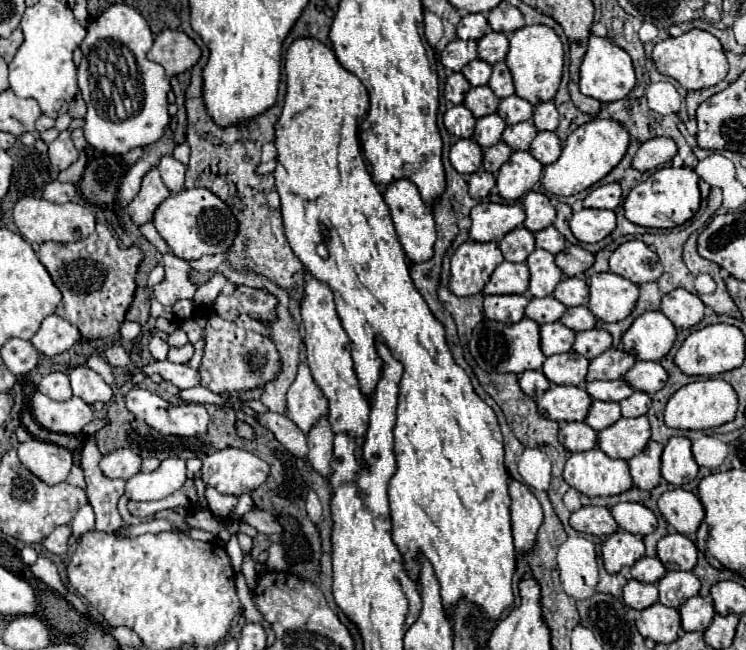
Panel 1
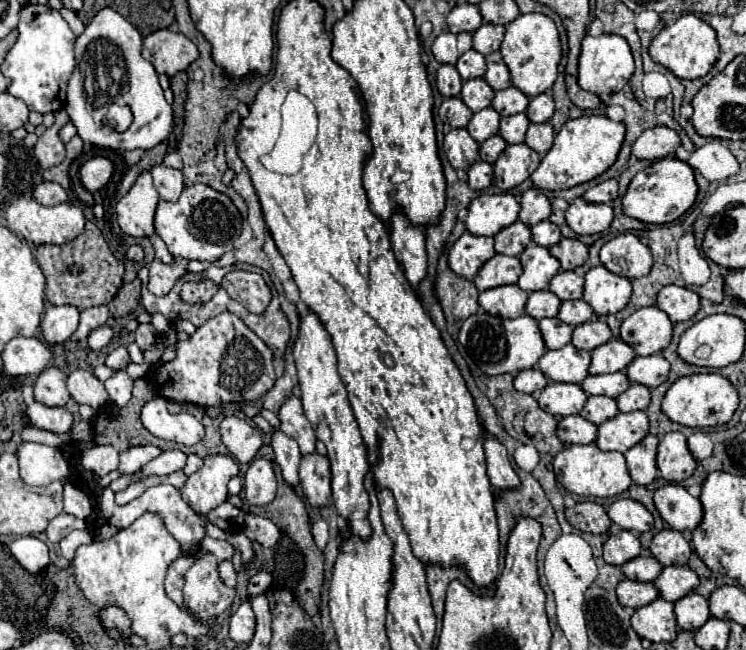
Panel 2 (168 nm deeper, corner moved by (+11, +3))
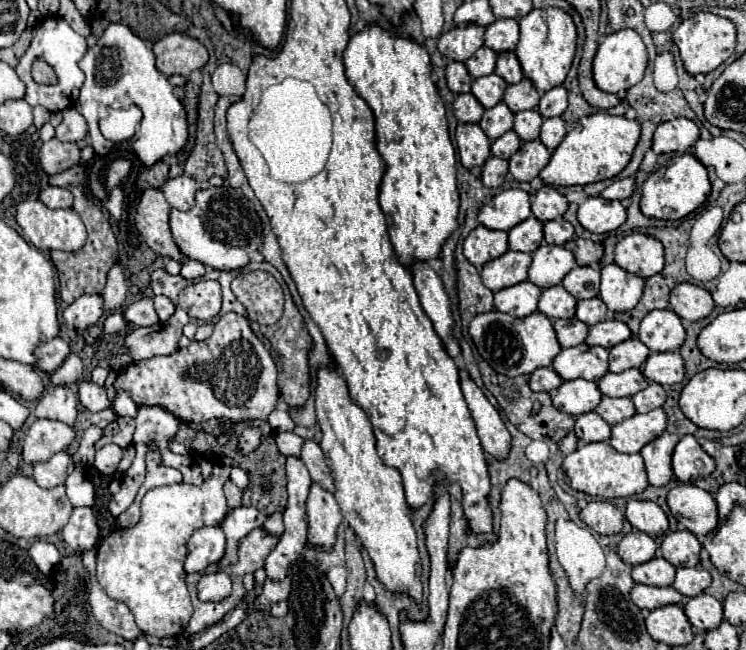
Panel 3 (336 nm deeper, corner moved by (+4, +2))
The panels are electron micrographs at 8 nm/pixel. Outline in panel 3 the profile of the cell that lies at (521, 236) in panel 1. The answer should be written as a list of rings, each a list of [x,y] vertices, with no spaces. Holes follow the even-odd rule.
[[[530,216],[528,220],[524,220],[518,226],[514,226],[508,232],[510,248],[512,250],[520,250],[520,252],[534,252],[542,244],[542,240],[544,240],[542,226],[544,224],[540,220],[536,220],[534,216]]]

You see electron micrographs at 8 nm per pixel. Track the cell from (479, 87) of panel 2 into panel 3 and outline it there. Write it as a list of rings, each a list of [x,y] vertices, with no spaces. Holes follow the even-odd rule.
[[[488,74],[482,78],[476,78],[472,84],[472,94],[478,98],[478,102],[484,108],[492,108],[498,102],[502,102],[504,90],[506,90],[506,80],[500,78],[498,74]]]

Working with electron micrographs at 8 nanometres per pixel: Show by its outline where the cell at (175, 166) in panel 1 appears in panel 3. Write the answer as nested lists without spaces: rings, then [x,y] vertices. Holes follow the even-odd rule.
[[[178,176],[174,180],[166,180],[162,192],[172,208],[190,210],[194,206],[194,194],[198,192],[198,184],[188,176]]]

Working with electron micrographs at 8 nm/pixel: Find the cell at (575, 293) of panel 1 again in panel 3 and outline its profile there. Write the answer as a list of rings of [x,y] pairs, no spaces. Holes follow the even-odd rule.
[[[576,266],[572,272],[566,274],[562,286],[576,298],[596,298],[600,286],[600,270],[592,266]]]

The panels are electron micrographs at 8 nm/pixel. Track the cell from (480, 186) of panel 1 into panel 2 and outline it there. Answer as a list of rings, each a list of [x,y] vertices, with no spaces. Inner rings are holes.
[[[477,161],[473,163],[473,167],[469,167],[467,175],[469,175],[469,187],[475,191],[483,191],[493,181],[493,167],[489,163]]]

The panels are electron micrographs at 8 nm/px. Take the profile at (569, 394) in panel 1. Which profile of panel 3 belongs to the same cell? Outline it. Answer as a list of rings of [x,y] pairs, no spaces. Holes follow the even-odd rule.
[[[590,380],[562,382],[562,386],[552,394],[554,406],[572,416],[580,416],[584,412],[596,410],[600,400],[602,400],[602,392],[598,384]]]

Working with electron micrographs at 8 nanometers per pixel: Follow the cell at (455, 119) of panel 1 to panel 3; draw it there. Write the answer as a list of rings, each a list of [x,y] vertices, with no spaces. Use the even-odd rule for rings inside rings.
[[[458,94],[452,104],[452,110],[460,122],[480,122],[484,114],[484,106],[472,94]]]

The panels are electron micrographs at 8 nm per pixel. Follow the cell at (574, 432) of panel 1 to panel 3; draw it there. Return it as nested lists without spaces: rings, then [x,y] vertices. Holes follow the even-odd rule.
[[[586,412],[576,418],[576,436],[584,442],[602,442],[610,438],[610,424],[596,412]]]

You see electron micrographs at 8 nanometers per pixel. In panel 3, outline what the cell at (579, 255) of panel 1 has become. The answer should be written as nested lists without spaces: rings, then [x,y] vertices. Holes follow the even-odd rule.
[[[572,238],[564,246],[576,254],[576,262],[580,266],[594,266],[594,264],[600,262],[600,258],[604,254],[604,246],[602,244],[586,240],[586,238]]]

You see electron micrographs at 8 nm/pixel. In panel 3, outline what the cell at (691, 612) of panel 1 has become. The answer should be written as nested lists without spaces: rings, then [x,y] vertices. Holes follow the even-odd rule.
[[[708,594],[690,598],[684,606],[684,612],[686,612],[690,624],[702,632],[718,628],[720,622],[724,620],[722,604],[714,596],[708,596]]]

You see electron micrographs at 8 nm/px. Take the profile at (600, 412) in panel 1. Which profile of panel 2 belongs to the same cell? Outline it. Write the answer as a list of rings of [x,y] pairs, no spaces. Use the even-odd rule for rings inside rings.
[[[589,397],[585,407],[581,409],[581,417],[591,421],[593,425],[601,425],[603,421],[615,417],[619,413],[615,399],[611,397]]]

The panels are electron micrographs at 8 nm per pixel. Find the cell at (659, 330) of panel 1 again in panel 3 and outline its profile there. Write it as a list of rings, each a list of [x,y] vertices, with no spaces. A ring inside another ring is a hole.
[[[652,310],[642,320],[638,338],[654,352],[670,352],[670,350],[678,350],[684,344],[686,332],[676,312]]]

